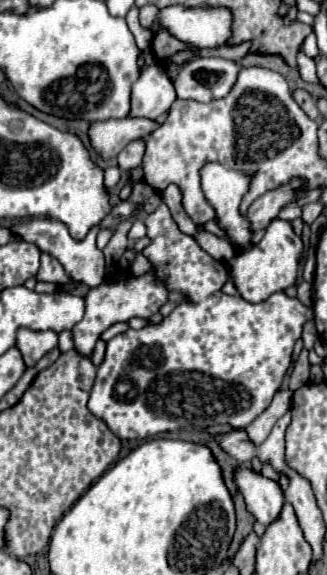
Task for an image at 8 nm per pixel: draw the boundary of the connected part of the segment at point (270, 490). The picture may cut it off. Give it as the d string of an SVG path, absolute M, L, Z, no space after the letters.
M238 468L234 480L246 500L248 510L262 526L270 526L278 520L280 510L284 506L284 492L276 482L248 468Z

